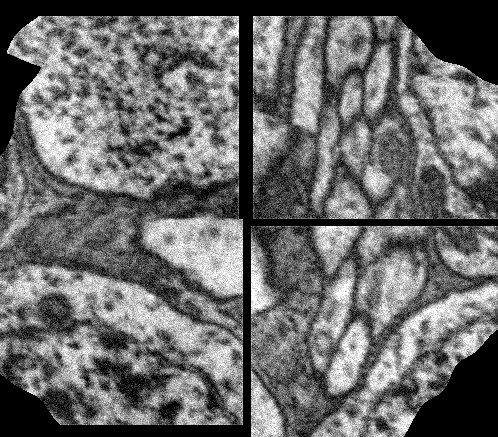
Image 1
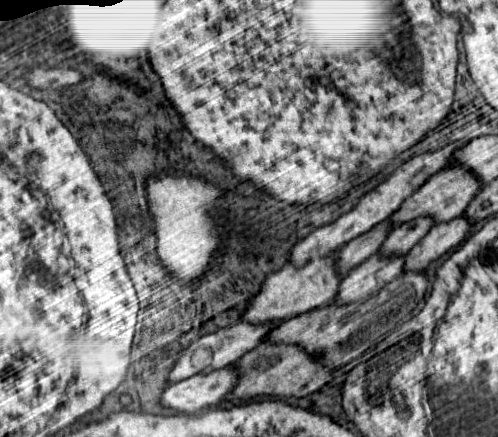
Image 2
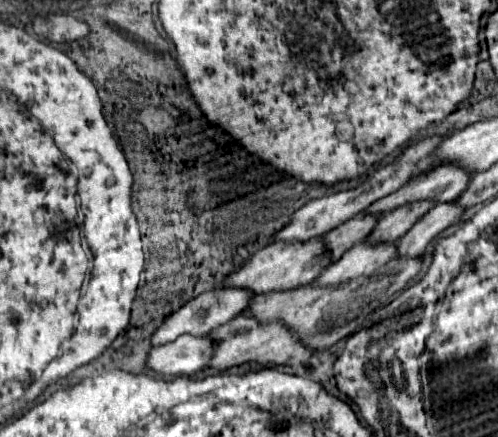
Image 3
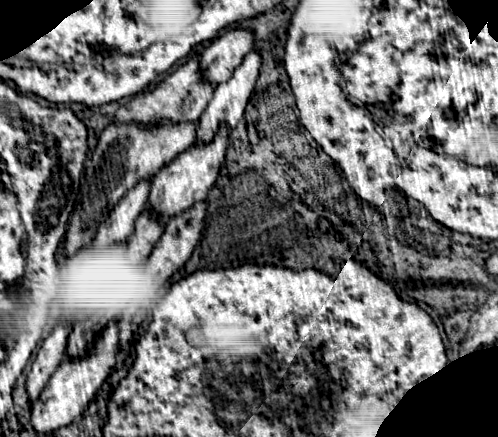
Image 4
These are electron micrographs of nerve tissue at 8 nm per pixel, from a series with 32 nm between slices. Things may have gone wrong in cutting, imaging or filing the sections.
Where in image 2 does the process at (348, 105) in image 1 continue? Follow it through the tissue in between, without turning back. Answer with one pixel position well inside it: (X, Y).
(404, 239)

